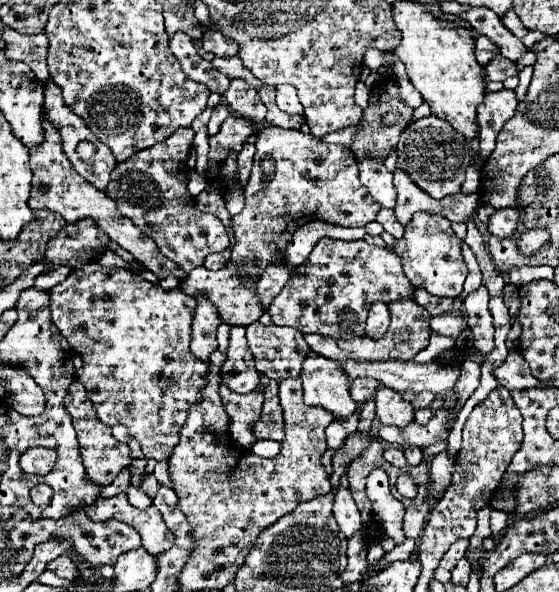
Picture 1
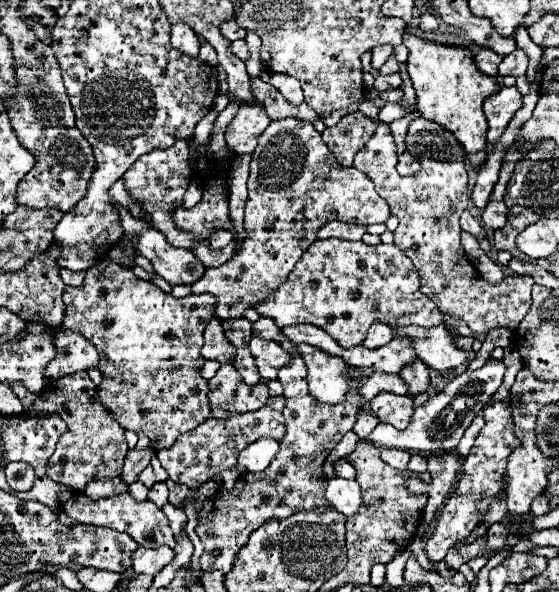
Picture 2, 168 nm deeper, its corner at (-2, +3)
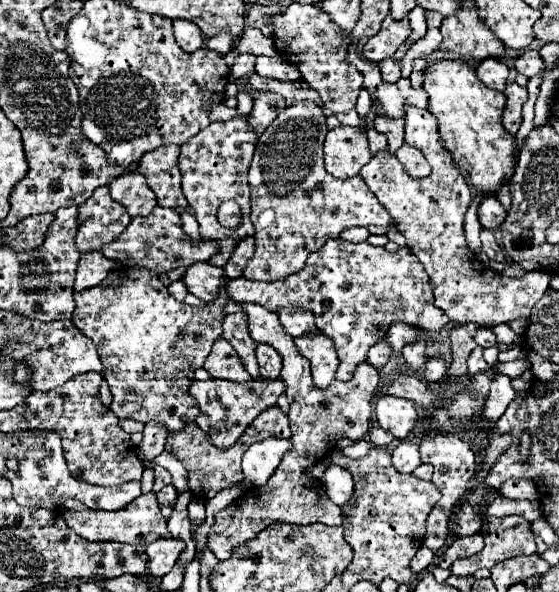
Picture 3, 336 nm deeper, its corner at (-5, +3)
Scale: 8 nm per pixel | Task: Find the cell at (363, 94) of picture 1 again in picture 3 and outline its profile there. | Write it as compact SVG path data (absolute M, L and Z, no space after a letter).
M369 127L367 129L367 137L369 137L369 147L371 147L371 153L373 155L387 145L387 137L383 133L379 133L375 127Z

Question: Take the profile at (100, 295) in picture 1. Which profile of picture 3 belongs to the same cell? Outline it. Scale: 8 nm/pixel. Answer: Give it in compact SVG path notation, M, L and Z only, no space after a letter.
M137 267L113 269L99 285L73 295L75 311L71 321L85 337L89 337L97 345L97 353L105 367L103 377L107 379L113 393L111 411L119 419L135 419L143 423L157 421L169 433L179 433L189 423L195 423L195 417L199 415L199 405L195 403L195 397L191 397L189 387L191 381L195 381L195 369L203 367L211 345L221 337L221 323L225 319L223 309L229 303L227 281L228 278L223 279L217 301L205 303L205 307L191 307L177 301L169 295L159 277L139 271Z

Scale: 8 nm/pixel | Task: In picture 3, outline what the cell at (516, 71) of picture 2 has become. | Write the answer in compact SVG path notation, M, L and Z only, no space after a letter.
M525 49L517 59L515 59L515 69L521 73L521 75L525 75L525 77L533 77L533 75L537 75L537 73L541 73L543 71L543 61L541 61L541 57L539 57L539 53L537 51L531 51L531 49Z

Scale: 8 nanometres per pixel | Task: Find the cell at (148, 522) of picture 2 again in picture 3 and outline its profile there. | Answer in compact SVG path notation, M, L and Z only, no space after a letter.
M155 493L139 495L135 501L131 501L131 505L117 511L87 509L87 505L75 499L67 499L59 511L65 517L65 523L87 541L119 541L131 545L147 545L151 541L157 541L159 537L171 537L171 533L167 531L167 521L159 511Z

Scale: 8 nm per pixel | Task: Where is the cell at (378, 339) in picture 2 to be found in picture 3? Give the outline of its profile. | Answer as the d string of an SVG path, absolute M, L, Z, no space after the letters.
M383 339L383 341L375 343L375 345L369 349L367 361L369 361L373 367L379 369L379 367L383 367L383 365L387 363L389 355L391 355L391 345L387 345L387 339Z

